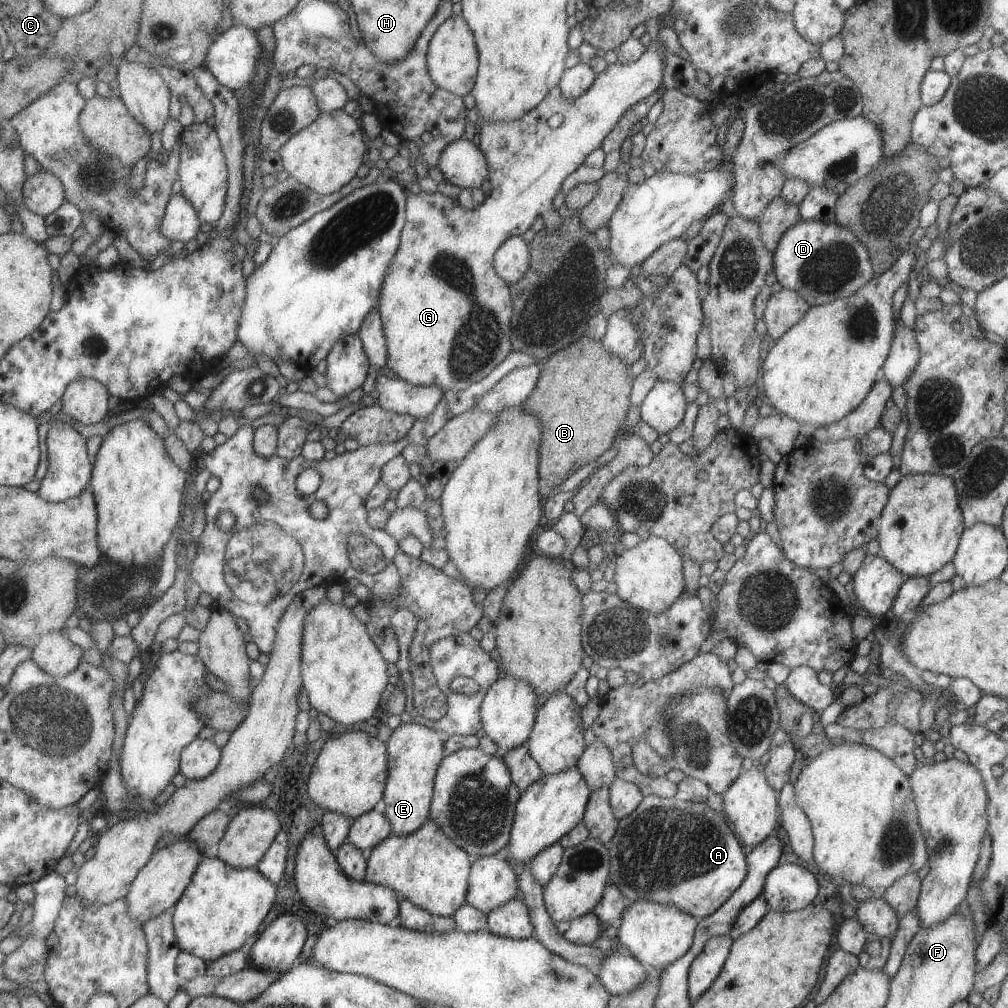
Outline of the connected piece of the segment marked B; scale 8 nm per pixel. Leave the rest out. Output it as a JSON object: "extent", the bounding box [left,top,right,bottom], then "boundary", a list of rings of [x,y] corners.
{"extent":[523,335,634,487],"boundary":[[[586,335],[550,355],[541,362],[540,376],[532,394],[523,404],[523,408],[534,413],[542,425],[541,447],[539,450],[539,478],[543,485],[555,487],[565,482],[580,467],[596,460],[613,445],[615,436],[622,431],[628,408],[629,396],[634,378],[628,371],[630,365],[604,348],[602,340]]]}

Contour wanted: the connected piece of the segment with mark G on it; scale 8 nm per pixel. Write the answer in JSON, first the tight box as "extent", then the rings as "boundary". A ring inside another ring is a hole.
{"extent":[379,40,666,391],"boundary":[[[656,40],[644,51],[644,54],[634,62],[631,63],[613,63],[605,68],[605,71],[597,74],[592,86],[584,91],[578,98],[570,100],[566,98],[559,87],[559,84],[553,86],[548,94],[535,106],[532,107],[526,114],[523,114],[520,119],[508,119],[507,121],[480,121],[478,131],[480,133],[480,150],[484,153],[489,166],[489,179],[492,184],[492,190],[485,197],[485,201],[480,203],[476,208],[464,208],[458,199],[452,199],[442,195],[436,191],[432,194],[427,194],[420,191],[418,194],[413,194],[407,188],[406,199],[406,214],[405,225],[401,232],[401,241],[392,262],[388,266],[388,270],[384,275],[384,280],[381,286],[379,298],[379,313],[381,314],[381,321],[384,329],[384,336],[387,342],[387,365],[406,382],[416,386],[436,385],[444,391],[463,391],[471,384],[482,380],[495,366],[498,366],[512,351],[513,346],[510,344],[510,318],[513,313],[513,302],[509,284],[502,280],[495,271],[493,265],[493,258],[499,246],[502,246],[510,237],[521,237],[526,230],[528,230],[538,216],[546,218],[548,222],[552,220],[554,206],[552,200],[560,192],[562,182],[583,164],[584,159],[596,148],[602,147],[602,141],[608,133],[618,124],[618,121],[632,104],[640,102],[643,98],[650,96],[658,88],[662,87],[664,76],[664,61],[663,54],[666,52],[665,46],[660,40]]]}

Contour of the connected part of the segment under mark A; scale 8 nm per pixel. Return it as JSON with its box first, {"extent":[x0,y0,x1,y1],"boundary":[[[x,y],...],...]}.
{"extent":[606,795,748,918],"boundary":[[[646,795],[642,802],[633,810],[627,817],[621,818],[618,821],[619,827],[616,829],[616,834],[606,844],[611,854],[611,873],[610,880],[616,884],[622,891],[622,894],[631,902],[637,900],[651,900],[654,902],[664,903],[667,905],[675,906],[684,912],[690,914],[690,916],[696,918],[704,918],[710,916],[713,912],[716,912],[732,896],[732,893],[744,882],[746,873],[748,872],[746,854],[744,854],[744,848],[742,848],[742,842],[740,842],[738,836],[730,825],[730,822],[726,819],[726,816],[708,807],[706,803],[701,800],[697,801],[683,801],[677,797],[661,797],[656,795]]]}

